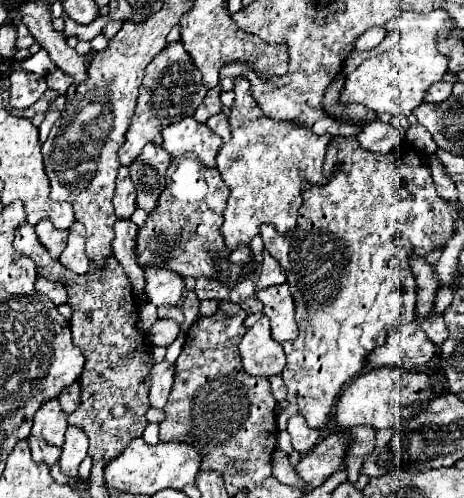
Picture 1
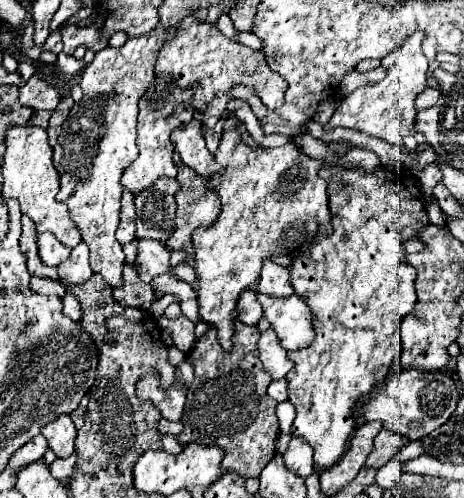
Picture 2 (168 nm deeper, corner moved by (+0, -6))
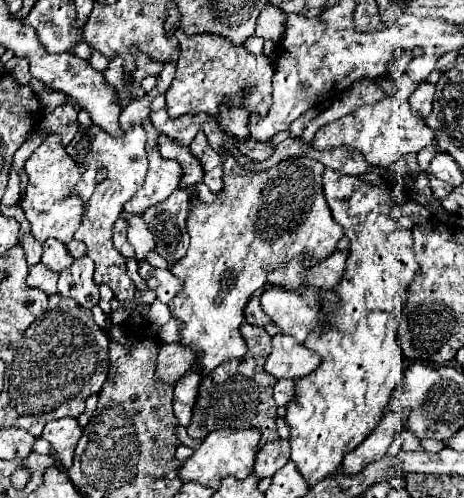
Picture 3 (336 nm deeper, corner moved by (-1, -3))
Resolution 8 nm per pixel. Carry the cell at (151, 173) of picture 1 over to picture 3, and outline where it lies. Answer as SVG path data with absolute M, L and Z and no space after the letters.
M193 188L175 190L163 204L157 204L143 214L143 220L155 238L155 252L165 260L173 260L173 264L185 256L189 246L185 220L191 194Z

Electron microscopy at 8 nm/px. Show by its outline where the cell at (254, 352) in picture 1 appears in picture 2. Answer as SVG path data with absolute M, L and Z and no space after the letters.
M266 329L260 335L258 351L260 351L260 361L264 365L264 371L268 371L274 381L282 379L292 369L292 361L286 357L286 351L280 347L276 333L272 329Z

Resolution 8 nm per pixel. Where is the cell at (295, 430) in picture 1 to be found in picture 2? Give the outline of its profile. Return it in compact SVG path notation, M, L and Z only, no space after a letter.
M292 435L288 449L284 453L284 463L290 471L294 471L300 477L306 477L310 473L314 473L314 461L312 461L312 447L306 439L300 439L296 435Z

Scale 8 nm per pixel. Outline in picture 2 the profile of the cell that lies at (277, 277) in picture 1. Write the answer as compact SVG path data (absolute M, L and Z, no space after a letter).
M266 259L264 265L262 265L260 279L258 279L258 291L266 293L266 295L274 295L274 297L292 295L294 289L292 289L292 283L290 283L288 269Z

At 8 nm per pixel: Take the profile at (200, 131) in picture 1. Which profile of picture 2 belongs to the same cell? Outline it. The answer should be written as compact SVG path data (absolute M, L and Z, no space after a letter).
M192 119L184 127L178 127L172 133L172 145L174 145L174 153L180 155L182 163L192 167L198 175L206 179L210 179L214 173L222 169L206 147L202 135L202 123L198 119Z

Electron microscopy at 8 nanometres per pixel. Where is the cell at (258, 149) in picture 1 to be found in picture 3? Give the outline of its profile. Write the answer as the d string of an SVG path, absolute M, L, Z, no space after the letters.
M227 156L223 162L223 190L217 194L215 202L207 204L199 198L191 200L193 208L187 216L187 232L191 236L189 252L171 268L173 276L183 280L183 288L169 302L175 320L185 324L185 328L179 332L179 344L189 346L195 352L191 370L207 376L221 362L241 358L247 352L247 344L239 332L239 326L245 320L245 306L249 298L265 290L267 272L281 268L285 260L293 260L299 254L305 256L307 264L315 264L337 250L337 242L343 238L343 228L333 220L325 202L321 184L323 170L325 166L317 160L289 158L265 172L247 174L233 156Z

